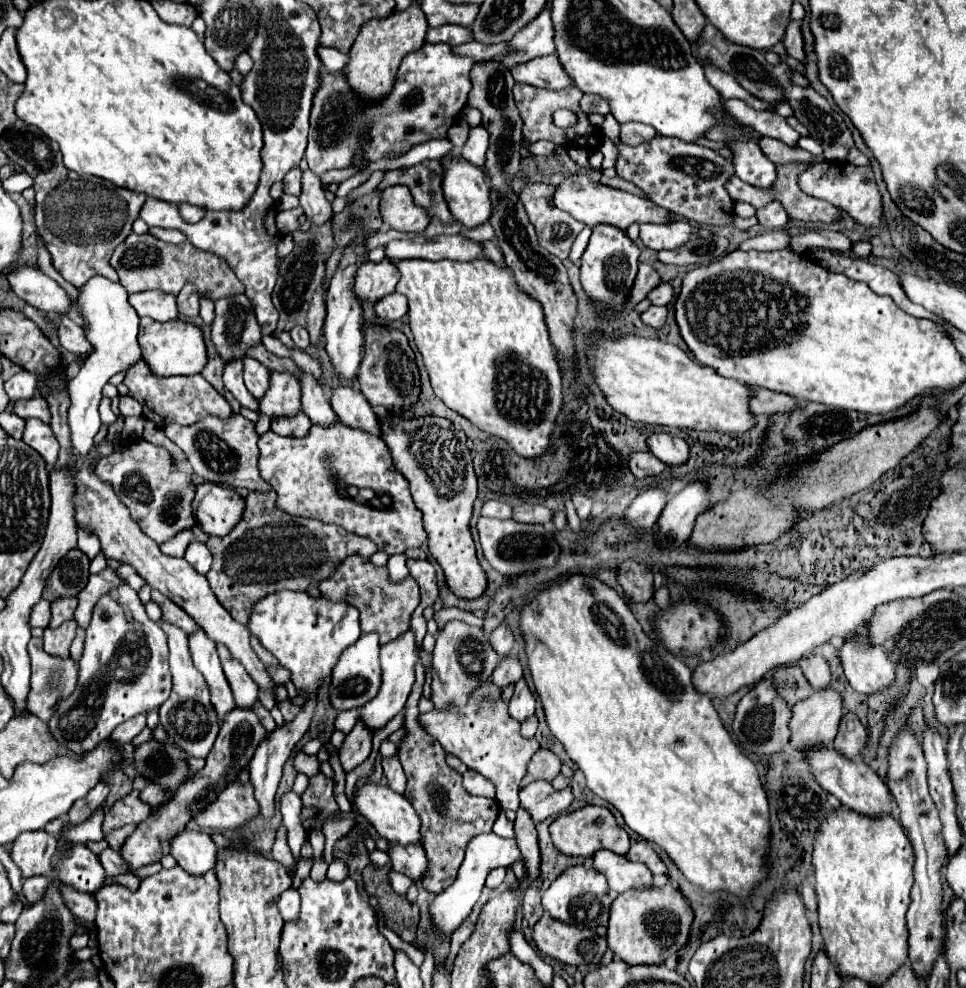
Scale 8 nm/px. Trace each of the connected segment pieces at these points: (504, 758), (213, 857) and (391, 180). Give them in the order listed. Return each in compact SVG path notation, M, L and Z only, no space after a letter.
M486 680L482 686L478 686L470 694L470 700L464 708L450 706L424 712L420 714L420 724L442 744L442 748L446 748L446 752L454 754L468 768L480 772L496 784L496 800L504 810L518 810L518 784L526 774L526 764L540 744L536 738L524 738L520 734L522 722L510 720L508 702L502 700L502 690L494 688L492 680Z
M184 830L170 842L170 854L192 876L202 876L218 862L218 848L206 832Z
M426 160L412 168L390 170L380 182L380 190L392 184L404 184L410 188L414 202L418 202L420 208L424 208L430 218L438 218L444 224L452 224L454 218L448 210L448 204L442 192L442 176L444 176L442 162Z

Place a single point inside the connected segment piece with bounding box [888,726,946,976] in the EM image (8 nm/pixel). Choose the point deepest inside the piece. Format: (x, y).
(907, 771)

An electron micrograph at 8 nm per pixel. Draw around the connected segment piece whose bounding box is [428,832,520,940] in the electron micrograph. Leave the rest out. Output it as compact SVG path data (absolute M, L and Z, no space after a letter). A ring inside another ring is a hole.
M494 832L490 834L480 834L476 836L468 848L466 848L466 858L460 866L460 872L458 872L458 878L456 882L446 888L442 894L438 894L434 898L434 902L430 904L428 912L430 912L430 922L432 922L432 928L438 932L438 936L444 940L444 938L450 938L454 934L454 930L468 918L468 914L472 912L472 906L478 902L480 898L480 892L484 888L484 880L488 876L488 872L492 868L498 868L498 866L510 866L512 862L516 862L520 858L520 852L518 852L518 846L516 846L516 840L514 838L502 838Z

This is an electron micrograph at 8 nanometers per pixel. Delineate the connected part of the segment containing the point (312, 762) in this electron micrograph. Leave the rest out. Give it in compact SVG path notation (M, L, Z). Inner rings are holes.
M298 752L294 758L294 768L298 772L304 772L306 776L316 776L320 772L320 762L316 756L308 756L304 752Z

